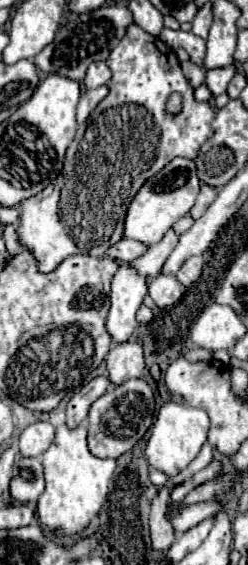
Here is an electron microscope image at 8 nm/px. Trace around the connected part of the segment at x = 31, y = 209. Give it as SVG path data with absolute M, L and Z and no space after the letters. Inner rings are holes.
M131 25L123 41L111 51L107 67L113 73L111 81L107 83L109 95L93 109L91 117L79 125L77 135L67 149L65 165L57 183L19 203L21 215L17 235L35 257L41 273L55 271L67 257L77 253L101 257L123 237L123 217L127 213L127 205L141 185L175 157L195 159L195 153L199 153L201 145L207 141L207 137L211 137L211 121L215 117L213 107L193 99L193 89L183 77L177 55L161 39L151 37L139 25ZM173 91L183 95L183 111L171 117L165 113L165 101Z

